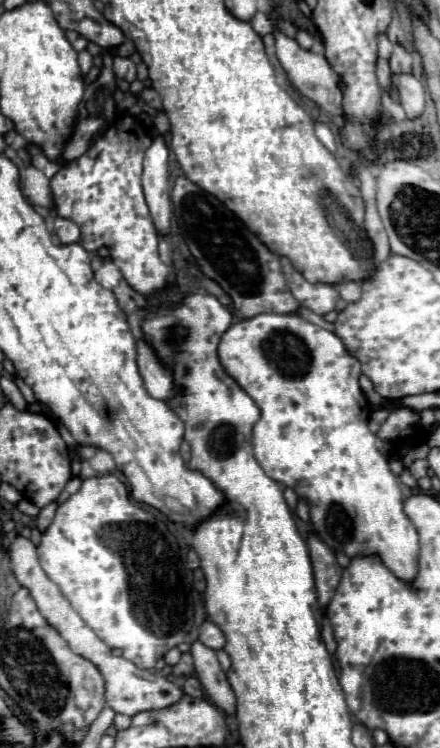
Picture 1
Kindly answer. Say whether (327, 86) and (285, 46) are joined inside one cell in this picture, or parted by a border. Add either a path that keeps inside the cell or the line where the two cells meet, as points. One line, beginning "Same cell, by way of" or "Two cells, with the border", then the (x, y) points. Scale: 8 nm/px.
Same cell, by way of (299, 70)

